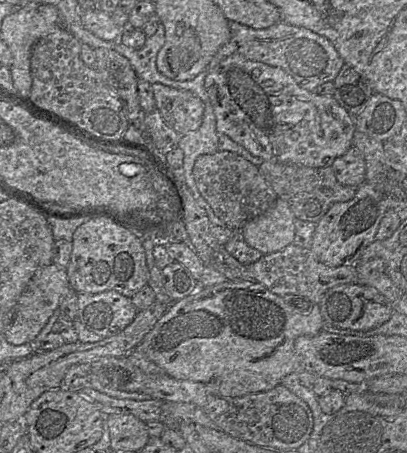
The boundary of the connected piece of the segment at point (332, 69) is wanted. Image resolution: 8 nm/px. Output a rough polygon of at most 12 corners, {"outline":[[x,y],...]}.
{"outline":[[283,21],[230,22],[209,69],[232,54],[281,68],[313,92],[344,65],[334,45]]}

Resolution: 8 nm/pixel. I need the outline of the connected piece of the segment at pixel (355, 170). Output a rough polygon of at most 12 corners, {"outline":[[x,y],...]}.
{"outline":[[350,147],[330,166],[344,186],[366,181],[365,160]]}

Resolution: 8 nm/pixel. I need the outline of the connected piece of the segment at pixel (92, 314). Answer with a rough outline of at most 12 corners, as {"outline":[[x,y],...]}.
{"outline":[[115,290],[79,293],[77,319],[102,338],[120,333],[138,313]]}

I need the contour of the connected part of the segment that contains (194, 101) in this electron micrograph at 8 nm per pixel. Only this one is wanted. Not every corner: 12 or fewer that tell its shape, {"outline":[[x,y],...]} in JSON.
{"outline":[[162,84],[151,88],[156,107],[180,135],[200,127],[199,97]]}

